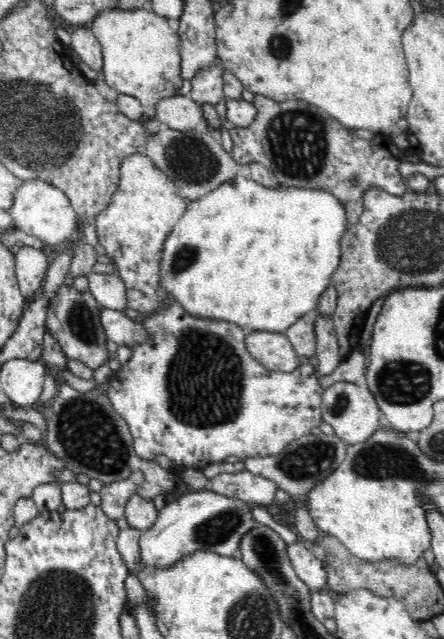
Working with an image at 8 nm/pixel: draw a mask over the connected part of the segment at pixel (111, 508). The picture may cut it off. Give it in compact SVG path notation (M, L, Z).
M135 472L126 480L103 483L99 492L102 502L99 508L112 520L124 518L128 498L138 492L142 482L144 482L144 475Z

